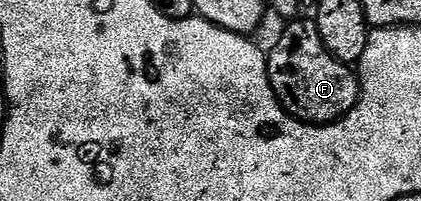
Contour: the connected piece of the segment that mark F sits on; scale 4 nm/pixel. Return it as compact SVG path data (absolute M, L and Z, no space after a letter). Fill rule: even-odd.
M290 21L273 51L268 51L271 88L292 118L315 126L338 122L355 108L357 97L361 95L361 83L346 63L327 52L316 21L301 21Z

